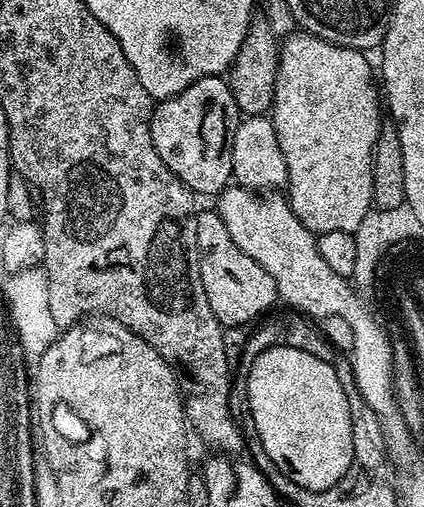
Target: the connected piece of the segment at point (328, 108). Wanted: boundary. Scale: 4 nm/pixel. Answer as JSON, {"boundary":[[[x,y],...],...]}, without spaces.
{"boundary":[[[294,33],[280,44],[277,56],[277,80],[273,85],[273,106],[271,118],[275,137],[279,141],[279,149],[283,149],[283,161],[287,161],[287,202],[289,207],[299,217],[299,221],[308,231],[320,233],[322,231],[345,231],[345,219],[363,221],[370,208],[373,207],[373,150],[375,141],[379,137],[379,129],[383,122],[383,95],[375,82],[375,67],[369,64],[370,56],[364,51],[356,51],[350,47],[340,47],[331,41],[323,41],[314,35]]]}

